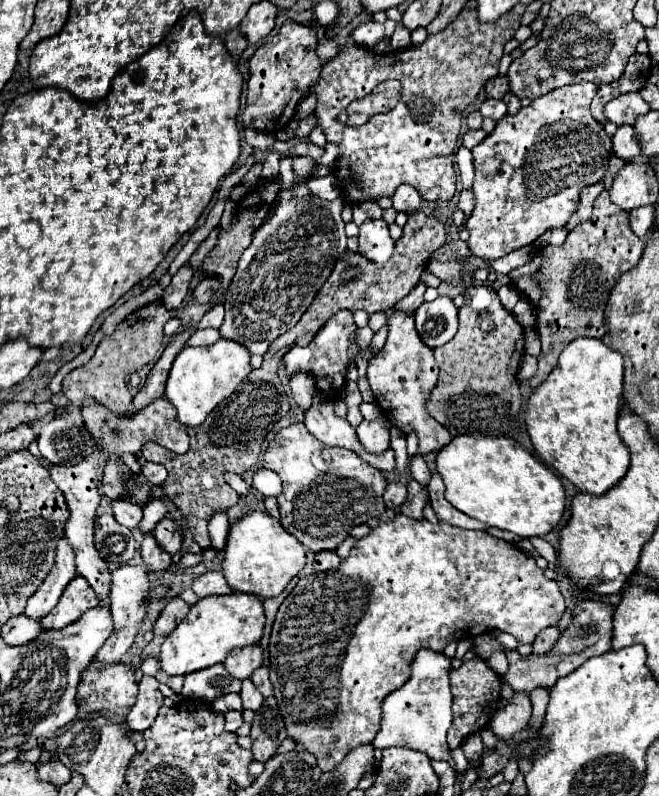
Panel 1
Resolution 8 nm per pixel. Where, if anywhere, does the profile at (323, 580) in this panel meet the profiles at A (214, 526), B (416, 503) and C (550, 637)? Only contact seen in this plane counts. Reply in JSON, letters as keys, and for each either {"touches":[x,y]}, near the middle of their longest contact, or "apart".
{"A":"apart","B":{"touches":[411,517]},"C":{"touches":[544,629]}}

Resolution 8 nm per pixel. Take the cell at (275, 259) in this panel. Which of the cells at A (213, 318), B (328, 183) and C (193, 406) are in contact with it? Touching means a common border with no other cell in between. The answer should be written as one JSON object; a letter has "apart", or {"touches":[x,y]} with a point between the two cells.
{"A":{"touches":[224,315]},"B":{"touches":[317,196]},"C":{"touches":[238,341]}}

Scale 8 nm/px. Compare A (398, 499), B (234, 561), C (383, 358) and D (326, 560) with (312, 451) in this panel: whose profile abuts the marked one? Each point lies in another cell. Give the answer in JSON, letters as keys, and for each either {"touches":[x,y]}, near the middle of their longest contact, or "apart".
{"A":{"touches":[383,498]},"B":{"touches":[293,535]},"C":"apart","D":{"touches":[325,551]}}

